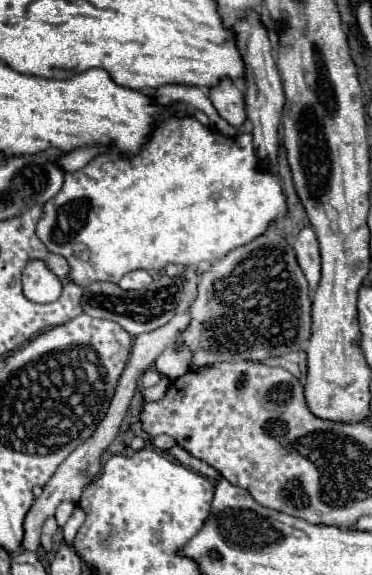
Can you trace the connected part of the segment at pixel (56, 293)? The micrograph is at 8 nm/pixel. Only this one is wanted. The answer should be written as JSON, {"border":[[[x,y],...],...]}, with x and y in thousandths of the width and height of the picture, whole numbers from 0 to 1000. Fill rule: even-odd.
{"border":[[[81,450],[59,475],[65,517],[86,527],[140,527],[167,513],[172,492],[113,450]]]}

